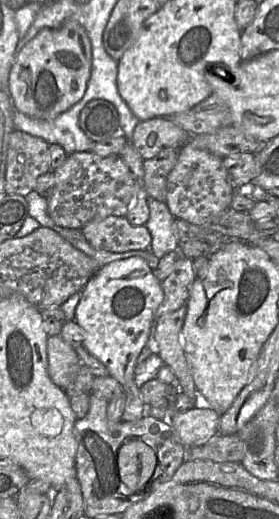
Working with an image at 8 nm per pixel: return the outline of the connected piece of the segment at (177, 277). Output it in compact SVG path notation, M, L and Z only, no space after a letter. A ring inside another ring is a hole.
M180 256L173 271L161 282L164 299L155 312L154 322L160 316L186 305L195 278L193 261L185 256Z

